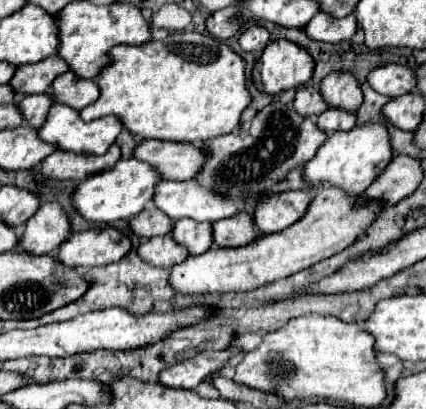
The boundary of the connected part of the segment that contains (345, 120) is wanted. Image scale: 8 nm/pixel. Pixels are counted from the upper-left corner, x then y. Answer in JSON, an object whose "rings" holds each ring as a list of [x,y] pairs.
{"rings":[[[329,108],[317,118],[317,126],[327,134],[337,130],[351,130],[355,124],[357,124],[357,112],[343,108]]]}

